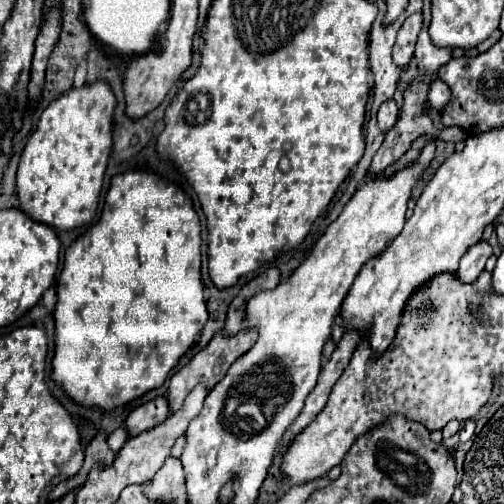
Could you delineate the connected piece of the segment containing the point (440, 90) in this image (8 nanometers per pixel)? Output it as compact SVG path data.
M436 77L436 79L432 81L432 85L430 85L430 91L428 91L428 99L430 99L430 105L432 105L434 109L442 111L444 103L448 103L448 97L450 97L448 85L446 85L446 83L444 83L440 77Z

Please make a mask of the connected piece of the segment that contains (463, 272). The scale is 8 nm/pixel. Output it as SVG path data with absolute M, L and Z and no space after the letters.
M478 243L474 247L470 247L470 251L464 253L464 257L460 259L460 267L458 267L458 279L462 283L474 283L478 279L478 275L484 271L486 259L492 255L492 247L488 243Z

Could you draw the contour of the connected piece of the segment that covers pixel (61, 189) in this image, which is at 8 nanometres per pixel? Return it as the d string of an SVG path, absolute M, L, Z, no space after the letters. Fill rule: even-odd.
M100 81L82 89L70 89L70 93L60 95L42 111L36 133L32 133L22 151L16 173L20 209L30 219L58 231L70 231L94 219L112 151L114 107L114 93Z

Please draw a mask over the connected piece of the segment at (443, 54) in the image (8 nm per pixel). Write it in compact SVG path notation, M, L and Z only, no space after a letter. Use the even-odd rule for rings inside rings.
M424 9L424 29L420 31L418 43L416 43L416 65L418 65L418 75L426 77L426 75L434 75L444 63L448 63L452 59L452 49L442 49L442 47L434 47L430 43L428 37L428 21L430 21L430 11Z

